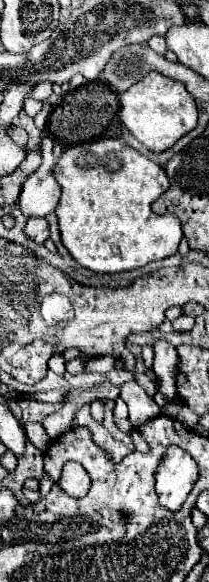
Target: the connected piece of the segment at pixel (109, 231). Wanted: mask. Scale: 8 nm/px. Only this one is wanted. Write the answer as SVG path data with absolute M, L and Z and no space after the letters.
M118 138L78 144L68 148L58 158L54 174L61 187L56 216L60 222L62 242L82 266L94 272L126 272L178 252L178 244L182 240L180 220L174 214L154 214L150 208L152 202L170 188L170 180L160 164L148 160L138 150L130 148Z

